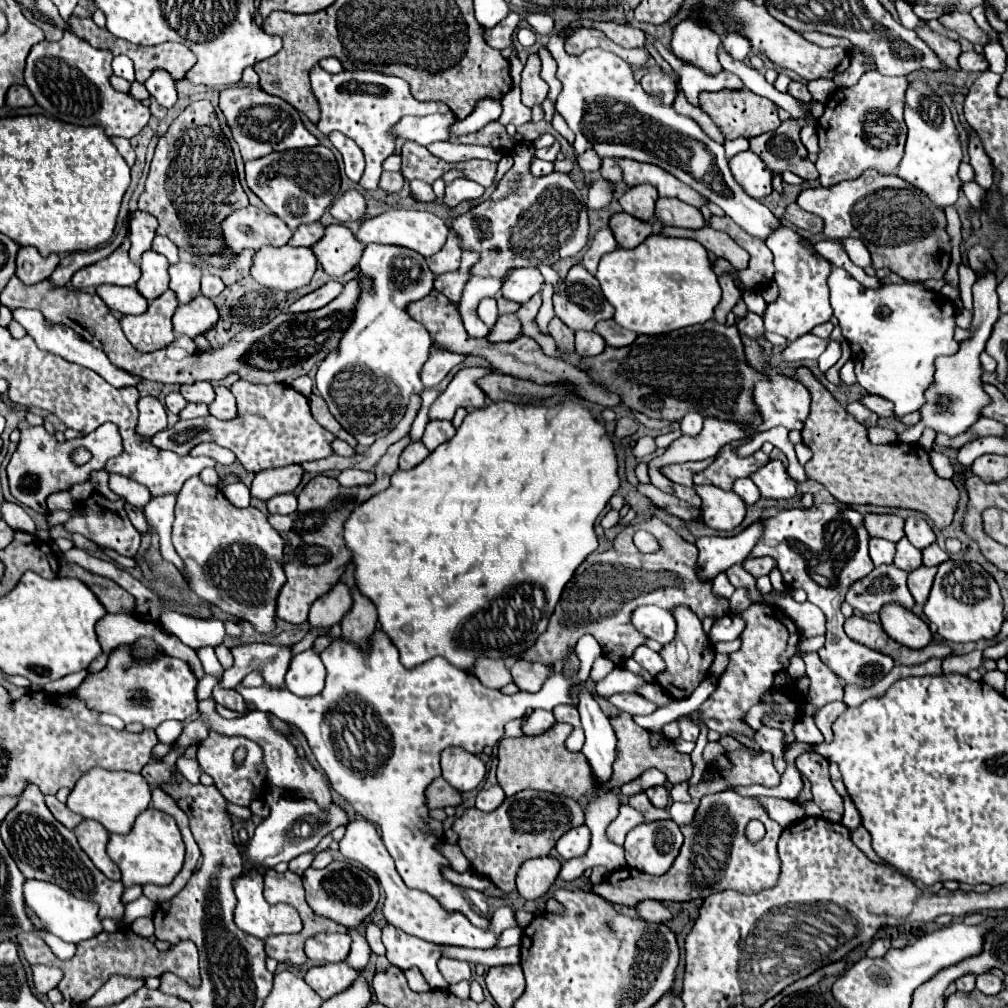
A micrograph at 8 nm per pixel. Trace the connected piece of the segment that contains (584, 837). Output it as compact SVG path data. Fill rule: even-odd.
M580 825L568 833L564 833L560 837L560 841L556 843L558 853L564 859L574 859L574 857L582 857L590 847L590 831L586 825Z

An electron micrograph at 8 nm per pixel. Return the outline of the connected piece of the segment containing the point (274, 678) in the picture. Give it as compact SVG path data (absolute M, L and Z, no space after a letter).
M254 643L244 647L232 647L234 665L224 671L224 681L221 688L234 688L250 671L260 669L264 675L264 681L271 689L279 688L284 683L284 675L288 671L292 653L286 645L266 645L266 643Z

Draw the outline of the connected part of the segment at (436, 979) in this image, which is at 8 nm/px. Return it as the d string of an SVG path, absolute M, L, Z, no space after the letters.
M386 925L382 929L382 943L386 947L386 959L394 967L398 967L402 971L418 967L420 973L424 975L426 983L432 989L448 987L436 967L436 961L442 955L442 949L438 945L432 945L424 939L416 939L416 937L396 929L394 925Z

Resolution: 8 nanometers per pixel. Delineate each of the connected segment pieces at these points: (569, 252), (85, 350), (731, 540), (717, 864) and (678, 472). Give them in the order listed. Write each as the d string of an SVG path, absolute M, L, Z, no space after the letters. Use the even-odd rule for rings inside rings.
M526 143L524 147L516 147L512 153L514 165L504 175L500 185L494 189L488 201L480 203L478 207L470 209L466 215L458 217L452 229L460 235L460 247L472 249L480 253L480 261L472 267L472 275L478 277L504 277L508 271L518 267L540 267L540 265L554 265L562 257L572 257L582 251L588 241L588 209L582 203L580 191L576 183L564 173L550 173L546 177L532 177L530 175L530 161L532 161L534 147Z
M20 309L20 311L12 311L12 315L14 315L14 319L28 331L28 335L36 341L36 345L40 347L40 349L46 349L46 351L50 351L50 353L56 353L56 355L60 355L62 359L66 359L66 361L70 361L70 363L76 363L76 365L82 365L82 367L88 367L88 369L92 369L92 371L96 371L98 375L102 375L112 387L136 387L140 381L142 381L142 377L138 377L138 375L132 375L132 373L128 373L128 371L122 371L122 369L118 369L118 367L114 367L108 359L106 359L106 355L104 355L104 351L102 349L98 349L98 347L94 347L92 343L88 343L82 335L78 335L76 331L72 331L72 329L68 329L68 327L48 327L46 323L44 323L44 317L40 315L40 311L30 311L30 309Z
M760 521L752 523L748 529L734 537L700 537L696 539L698 547L698 577L702 581L712 581L718 573L724 573L734 563L742 563L756 539L760 539L762 525Z
M722 791L718 795L704 795L694 813L692 823L680 827L684 833L684 847L676 857L676 863L668 869L668 873L660 877L650 877L632 867L622 867L612 871L604 881L592 885L592 893L602 899L634 909L638 903L646 899L656 901L696 901L706 899L724 889L734 889L738 893L750 895L768 887L774 887L780 873L780 859L776 855L776 839L782 829L774 819L768 817L764 805L760 801L752 801L750 797L742 797L736 791ZM758 819L766 827L766 835L762 841L748 841L746 825L748 821Z
M704 459L704 461L694 461L694 463L682 463L682 465L664 465L660 467L662 475L666 475L670 481L684 485L684 487L694 487L692 483L692 475L702 471L702 467L710 465L712 459Z

